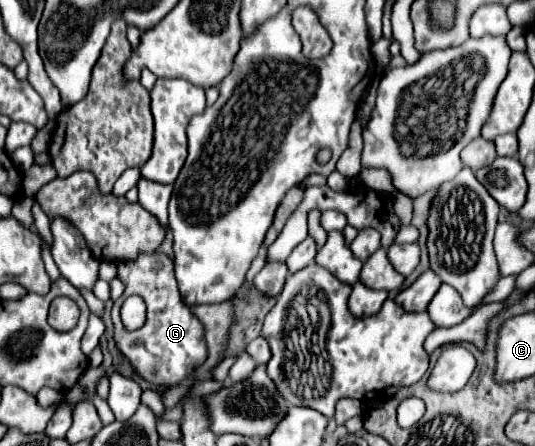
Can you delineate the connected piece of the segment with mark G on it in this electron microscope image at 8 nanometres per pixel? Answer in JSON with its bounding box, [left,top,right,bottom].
[111,253,207,387]

